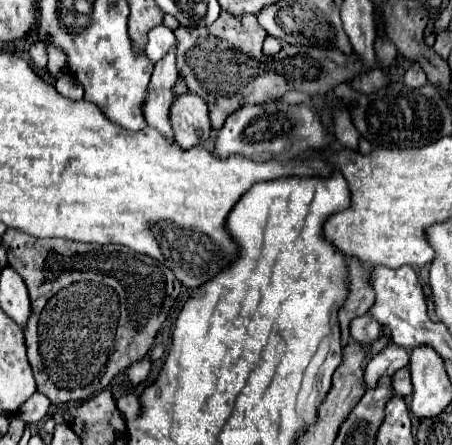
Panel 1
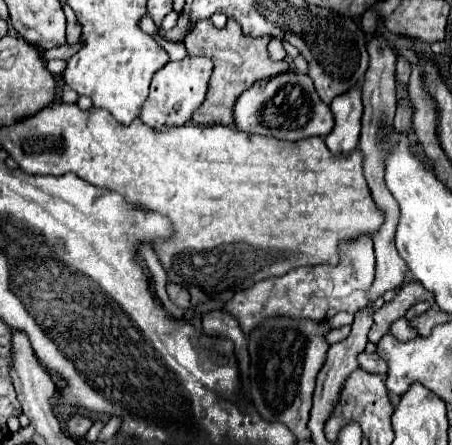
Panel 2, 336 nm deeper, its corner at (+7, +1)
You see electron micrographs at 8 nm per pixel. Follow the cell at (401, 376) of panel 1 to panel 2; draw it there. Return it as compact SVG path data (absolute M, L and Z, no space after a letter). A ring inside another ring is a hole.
M361 352L359 354L359 364L365 372L371 372L371 374L387 374L387 370L389 370L385 360L377 352L373 352L373 354Z

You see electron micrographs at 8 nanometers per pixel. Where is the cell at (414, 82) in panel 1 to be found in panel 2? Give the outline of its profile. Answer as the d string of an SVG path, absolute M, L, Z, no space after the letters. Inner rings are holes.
M399 56L397 58L397 82L407 84L409 76L411 76L411 64L409 64L409 60L405 60L403 56Z

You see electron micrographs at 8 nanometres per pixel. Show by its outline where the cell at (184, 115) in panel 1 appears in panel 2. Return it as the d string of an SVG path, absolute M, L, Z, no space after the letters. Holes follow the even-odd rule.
M183 58L179 62L167 62L153 76L149 98L145 100L139 118L151 128L185 126L207 96L211 70L213 70L213 62L209 62L207 58Z

